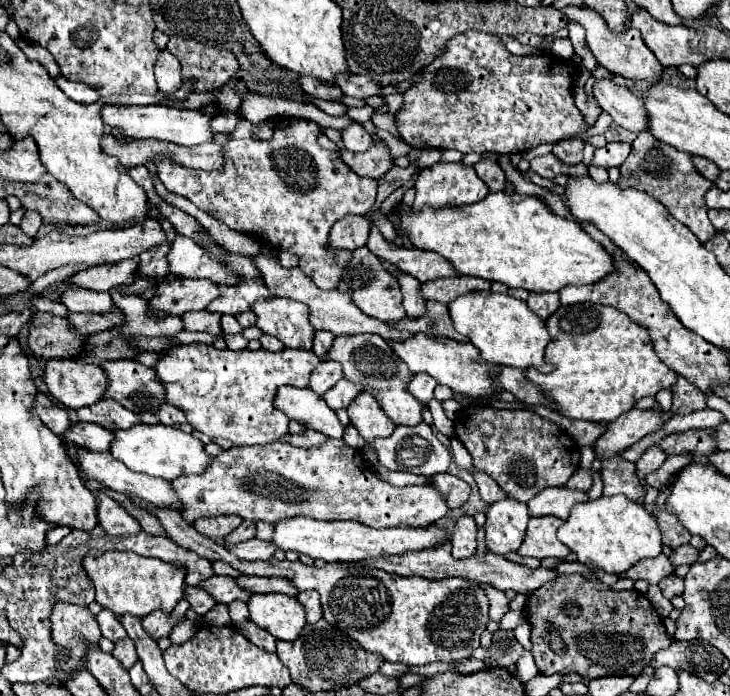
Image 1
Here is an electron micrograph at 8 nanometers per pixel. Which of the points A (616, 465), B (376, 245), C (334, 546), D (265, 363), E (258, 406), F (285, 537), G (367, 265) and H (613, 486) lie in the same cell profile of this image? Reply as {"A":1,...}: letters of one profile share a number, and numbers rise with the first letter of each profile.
{"A":1,"B":2,"C":3,"D":4,"E":4,"F":3,"G":5,"H":1}

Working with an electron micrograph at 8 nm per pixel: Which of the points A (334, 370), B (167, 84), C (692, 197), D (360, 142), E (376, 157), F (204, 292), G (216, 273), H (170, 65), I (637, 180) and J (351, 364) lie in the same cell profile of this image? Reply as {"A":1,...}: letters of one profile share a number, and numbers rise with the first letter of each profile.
{"A":1,"B":2,"C":3,"D":4,"E":5,"F":6,"G":7,"H":2,"I":3,"J":8}

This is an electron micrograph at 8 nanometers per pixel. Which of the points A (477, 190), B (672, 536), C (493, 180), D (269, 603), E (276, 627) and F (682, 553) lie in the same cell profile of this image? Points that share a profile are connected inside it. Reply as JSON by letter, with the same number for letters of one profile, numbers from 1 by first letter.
{"A":1,"B":2,"C":3,"D":4,"E":4,"F":5}

